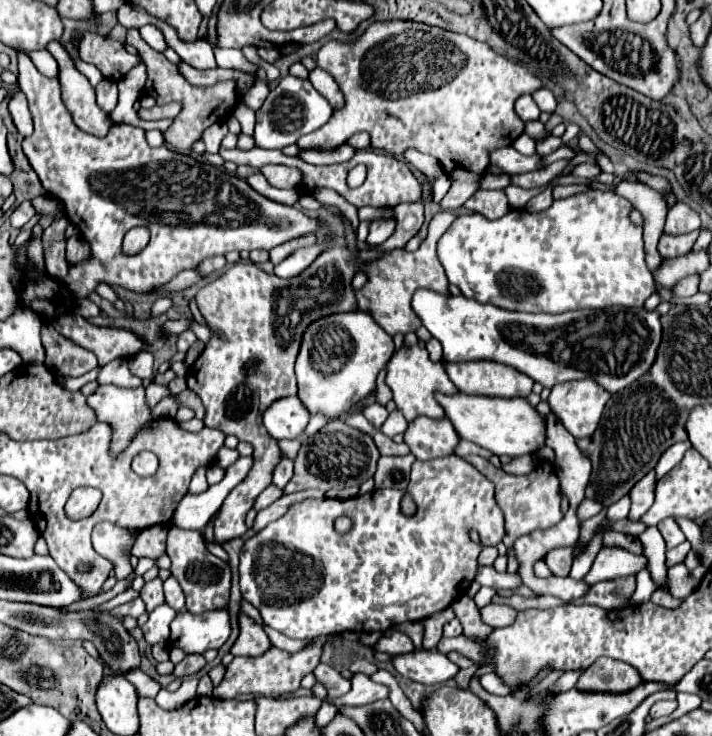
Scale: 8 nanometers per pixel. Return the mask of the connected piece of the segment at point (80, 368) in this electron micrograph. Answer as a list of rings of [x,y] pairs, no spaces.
[[[53,325],[41,327],[41,341],[47,353],[45,365],[61,375],[81,377],[89,369],[97,367],[97,357],[91,351],[81,349],[79,345],[71,345],[71,341],[61,337]]]

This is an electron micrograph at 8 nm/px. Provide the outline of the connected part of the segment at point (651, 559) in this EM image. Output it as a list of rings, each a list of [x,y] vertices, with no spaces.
[[[647,527],[645,533],[639,535],[643,557],[647,559],[647,571],[661,591],[671,591],[669,587],[669,575],[667,575],[667,563],[665,563],[665,539],[661,537],[657,527]]]

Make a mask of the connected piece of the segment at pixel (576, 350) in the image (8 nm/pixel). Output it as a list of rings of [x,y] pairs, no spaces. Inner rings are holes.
[[[419,289],[413,295],[413,311],[441,343],[443,363],[501,361],[549,389],[561,381],[585,379],[587,375],[609,393],[625,389],[625,385],[631,385],[649,371],[661,343],[659,313],[641,307],[581,309],[545,315],[507,311],[463,295],[445,297],[429,289]],[[533,343],[539,343],[541,351],[535,351]]]

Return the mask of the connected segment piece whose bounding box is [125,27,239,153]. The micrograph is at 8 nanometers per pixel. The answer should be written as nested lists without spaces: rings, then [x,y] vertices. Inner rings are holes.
[[[133,27],[127,31],[127,39],[129,45],[137,47],[141,57],[145,59],[147,65],[147,83],[145,83],[145,93],[155,97],[157,105],[165,105],[171,101],[179,101],[183,105],[181,113],[177,115],[175,123],[171,125],[171,129],[165,131],[165,141],[175,147],[179,153],[189,153],[191,143],[201,139],[201,133],[211,125],[211,116],[219,108],[219,106],[227,101],[227,109],[233,109],[234,103],[238,102],[239,96],[235,93],[235,85],[233,81],[221,81],[209,87],[197,87],[189,84],[179,73],[177,65],[171,63],[163,53],[153,51],[139,35],[139,31]],[[233,99],[233,105],[229,105],[229,100]]]

